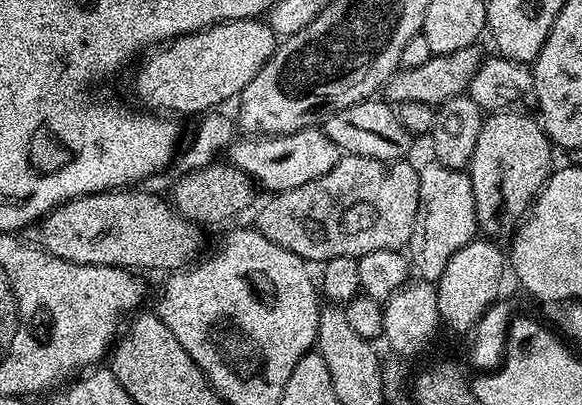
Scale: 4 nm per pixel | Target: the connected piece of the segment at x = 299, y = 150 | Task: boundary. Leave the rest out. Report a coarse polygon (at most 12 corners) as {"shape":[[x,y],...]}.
{"shape":[[322,127],[246,135],[229,164],[270,195],[328,175],[343,155]]}

